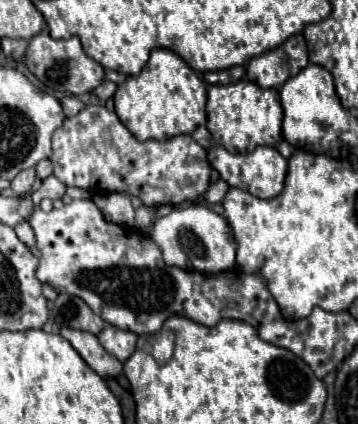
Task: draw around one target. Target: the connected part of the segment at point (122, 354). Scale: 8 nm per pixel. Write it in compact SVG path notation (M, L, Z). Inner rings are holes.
M106 325L100 335L98 335L98 341L100 345L112 355L116 357L118 361L126 361L132 353L134 353L134 347L136 347L136 339L138 335L132 333L132 331L122 331L114 325Z

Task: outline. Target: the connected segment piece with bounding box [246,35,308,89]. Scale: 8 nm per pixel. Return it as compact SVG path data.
M302 35L288 39L288 55L282 47L276 47L264 55L254 57L248 63L248 81L264 89L280 89L286 79L294 77L308 65L308 49Z

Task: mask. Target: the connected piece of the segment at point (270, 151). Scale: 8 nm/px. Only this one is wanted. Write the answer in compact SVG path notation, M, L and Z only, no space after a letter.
M214 145L208 151L208 161L230 187L240 187L240 189L252 193L254 197L274 199L284 189L284 179L286 179L286 173L288 173L288 159L284 159L278 153L276 147L266 147L264 145L264 147L256 147L248 155L232 155L224 147Z

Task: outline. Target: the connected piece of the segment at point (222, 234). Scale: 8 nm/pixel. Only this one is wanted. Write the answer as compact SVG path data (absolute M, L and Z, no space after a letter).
M190 205L182 209L172 209L164 217L154 217L148 227L150 239L162 251L162 257L168 265L182 267L186 271L204 271L204 273L220 273L234 267L236 247L230 239L228 223L222 215L214 213L202 205Z

